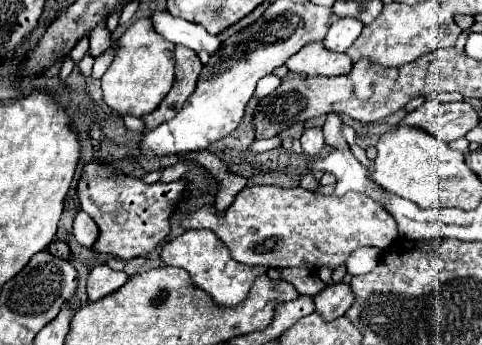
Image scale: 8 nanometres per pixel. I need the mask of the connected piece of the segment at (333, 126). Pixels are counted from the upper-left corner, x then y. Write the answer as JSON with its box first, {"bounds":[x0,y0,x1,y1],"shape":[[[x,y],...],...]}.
{"bounds":[323,111,349,149],"shape":[[[333,111],[327,115],[326,122],[323,126],[325,143],[340,149],[349,148],[349,145],[341,135],[342,120],[338,113]]]}

